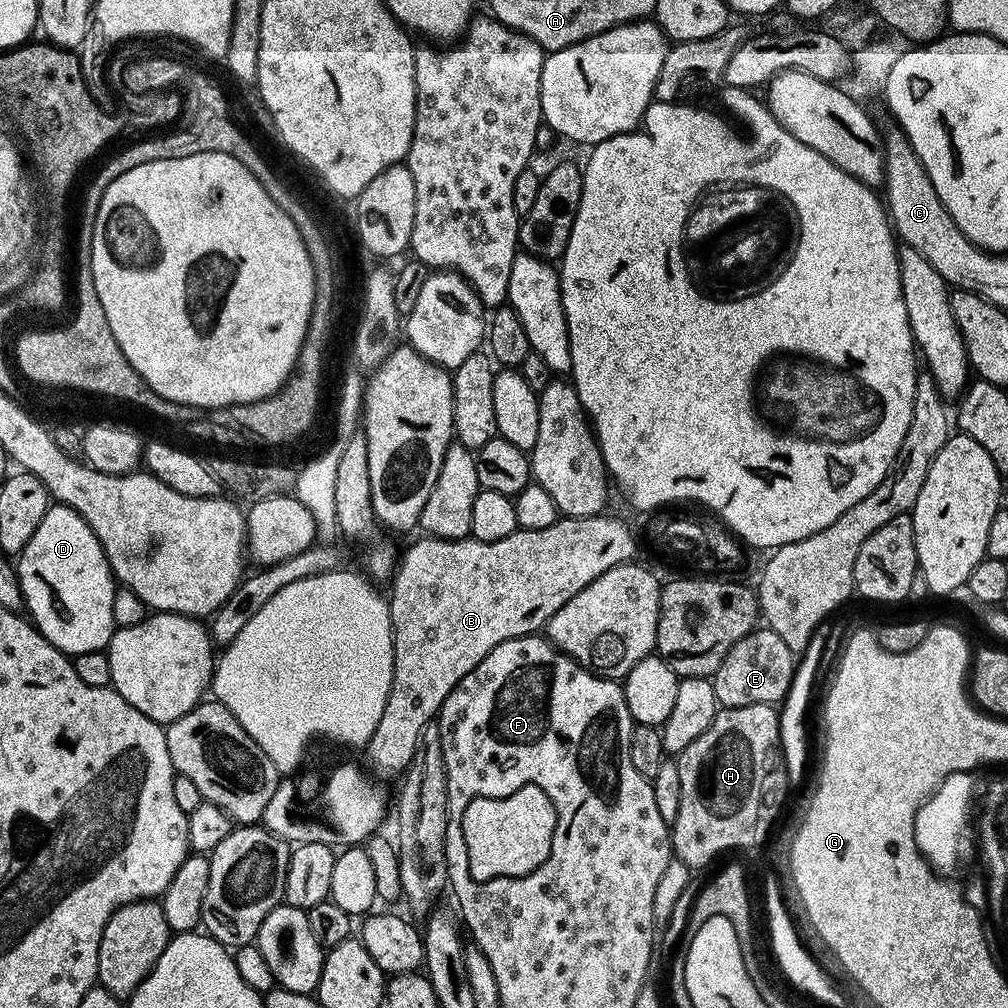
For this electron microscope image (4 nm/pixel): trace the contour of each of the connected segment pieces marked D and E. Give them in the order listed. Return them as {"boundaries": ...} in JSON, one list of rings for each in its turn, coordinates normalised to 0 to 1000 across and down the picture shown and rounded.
{"boundaries":[[[[53,499],[46,514],[42,514],[42,522],[34,526],[34,534],[30,534],[27,542],[20,547],[15,561],[24,590],[24,603],[40,630],[46,632],[58,646],[66,647],[68,652],[106,644],[113,626],[113,589],[117,579],[93,526],[89,526],[87,519],[72,504]]],[[[751,621],[740,629],[716,653],[716,661],[704,674],[708,681],[708,692],[714,702],[731,702],[732,700],[747,700],[753,697],[773,699],[782,689],[786,680],[786,671],[790,667],[791,652],[761,621]]]]}

